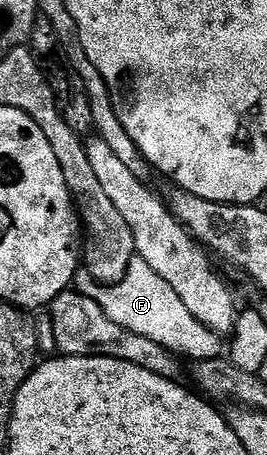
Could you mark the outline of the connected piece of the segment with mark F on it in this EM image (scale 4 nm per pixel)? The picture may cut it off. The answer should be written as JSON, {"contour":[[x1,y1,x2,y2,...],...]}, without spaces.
{"contour":[[134,257,128,264,124,280,114,282,111,286,103,286,85,268,79,269,76,289,84,296,91,297,107,314,108,320,136,336,155,341,181,359,190,358,194,362,203,362,223,353,223,339,204,324,200,324,200,320,196,320,196,316,192,316,192,312,184,308,184,300,180,300,180,296,172,292,171,286,162,277,156,276,156,272,152,272,152,268,148,268,142,258]]}

